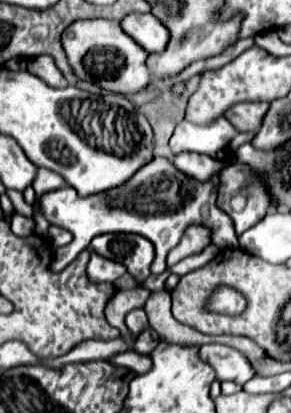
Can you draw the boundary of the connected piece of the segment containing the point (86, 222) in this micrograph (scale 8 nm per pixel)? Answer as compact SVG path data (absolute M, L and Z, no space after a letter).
M155 157L151 163L141 167L131 183L117 187L115 191L105 191L103 195L91 195L91 199L83 199L77 195L73 187L61 187L57 191L45 193L41 197L41 209L51 225L59 225L73 233L73 240L66 246L54 249L54 259L50 264L53 272L60 272L76 259L79 251L87 249L93 237L103 233L137 233L149 239L155 245L155 261L151 265L151 273L159 275L167 269L165 257L179 243L185 229L189 225L203 225L211 229L211 243L217 249L235 249L237 233L233 229L231 219L217 209L215 205L215 179L207 183L207 187L199 187L199 183L191 183L191 179L183 179L175 167L171 167L169 159Z

